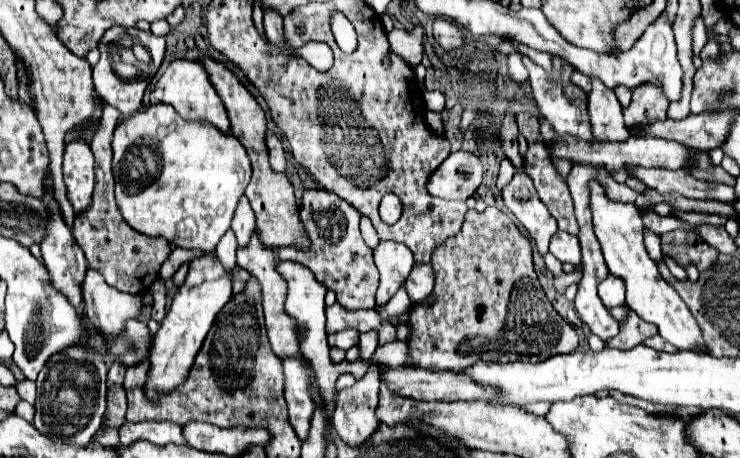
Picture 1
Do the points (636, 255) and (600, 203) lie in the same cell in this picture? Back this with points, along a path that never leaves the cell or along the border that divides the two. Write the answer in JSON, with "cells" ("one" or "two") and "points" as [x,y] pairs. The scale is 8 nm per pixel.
{"cells":"one","points":[[629,255]]}

